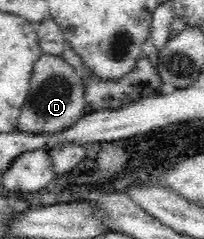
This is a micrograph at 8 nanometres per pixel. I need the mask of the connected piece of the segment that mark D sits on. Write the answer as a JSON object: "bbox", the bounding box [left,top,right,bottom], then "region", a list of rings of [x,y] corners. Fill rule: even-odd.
{"bbox":[17,54,85,133],"region":[[[42,54],[34,64],[27,100],[17,120],[17,131],[56,133],[73,126],[85,115],[85,91],[82,72],[69,66],[64,58]]]}

